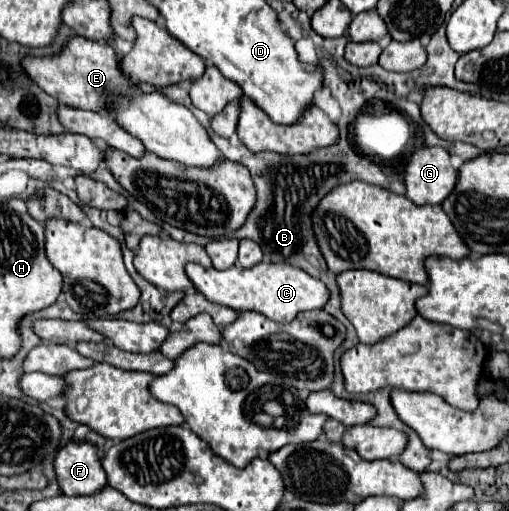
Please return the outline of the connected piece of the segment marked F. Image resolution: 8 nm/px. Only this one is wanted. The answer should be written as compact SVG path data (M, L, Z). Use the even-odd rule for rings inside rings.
M70 441L54 459L54 469L64 495L94 495L108 485L106 473L92 443Z

